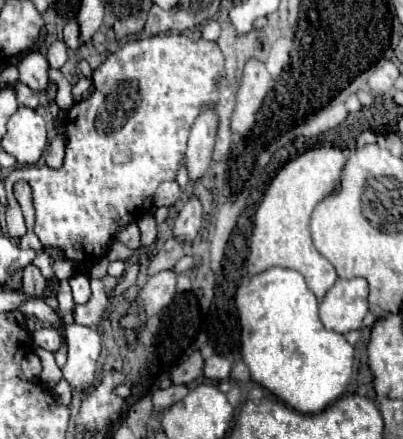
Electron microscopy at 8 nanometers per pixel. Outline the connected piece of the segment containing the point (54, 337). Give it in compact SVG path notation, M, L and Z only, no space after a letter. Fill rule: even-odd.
M54 328L36 330L36 332L32 334L32 340L34 340L36 346L40 346L40 348L52 352L52 354L56 354L56 352L62 348L62 340L60 340L60 336L58 336L58 332L56 332Z

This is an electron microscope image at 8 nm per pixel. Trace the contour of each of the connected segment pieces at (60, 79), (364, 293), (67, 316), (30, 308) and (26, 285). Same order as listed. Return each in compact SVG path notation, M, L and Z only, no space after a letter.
M48 69L49 79L54 80L58 85L58 92L56 95L56 103L59 109L68 110L72 107L72 85L63 76L60 70Z
M364 278L336 280L336 284L320 300L322 324L338 334L360 330L364 316L368 314L368 284Z
M68 280L60 281L60 289L57 294L59 303L59 311L64 321L73 321L74 323L74 301L72 297L71 287Z
M26 300L26 302L22 302L18 308L16 308L20 314L24 314L24 316L36 316L36 318L40 318L40 320L46 320L46 322L50 322L52 326L56 326L56 328L60 328L60 316L44 302L44 300Z
M32 264L24 268L24 278L22 278L22 292L34 298L42 298L42 292L46 290L46 282L40 274L40 270Z

